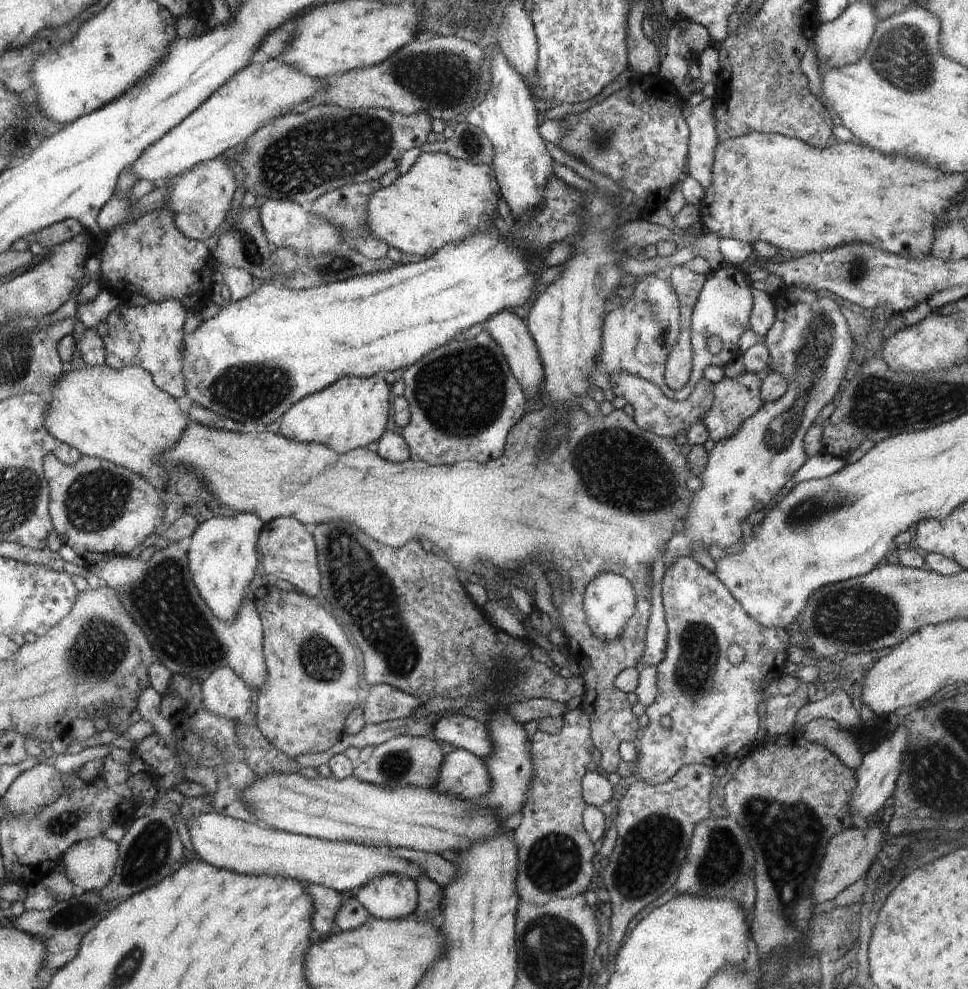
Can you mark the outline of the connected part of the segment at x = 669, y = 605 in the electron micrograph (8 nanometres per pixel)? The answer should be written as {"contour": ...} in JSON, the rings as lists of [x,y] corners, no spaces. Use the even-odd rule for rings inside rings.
{"contour":[[[678,558],[678,562],[659,573],[658,578],[661,580],[668,644],[664,660],[653,668],[656,671],[658,696],[645,711],[649,723],[639,734],[636,744],[638,760],[634,772],[638,781],[654,786],[668,782],[682,766],[700,763],[718,768],[724,760],[732,760],[736,752],[759,739],[763,727],[756,708],[760,704],[762,692],[772,680],[783,675],[787,662],[786,650],[790,645],[785,629],[766,628],[754,622],[718,577],[708,572],[696,559]],[[731,644],[738,644],[746,653],[741,664],[729,662],[726,652]],[[664,716],[671,718],[670,728],[663,726],[661,720]]]}

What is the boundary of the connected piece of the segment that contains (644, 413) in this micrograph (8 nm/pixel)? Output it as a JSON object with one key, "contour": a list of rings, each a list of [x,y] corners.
{"contour":[[[614,372],[614,374],[609,374],[609,377],[610,388],[612,388],[610,391],[611,397],[622,396],[634,408],[632,419],[637,425],[661,437],[675,438],[685,431],[688,432],[691,424],[704,422],[704,416],[714,402],[714,383],[704,376],[696,384],[690,398],[684,400],[684,402],[676,402],[666,398],[656,384],[652,384],[652,382],[648,382],[640,376],[632,376],[628,372]]]}

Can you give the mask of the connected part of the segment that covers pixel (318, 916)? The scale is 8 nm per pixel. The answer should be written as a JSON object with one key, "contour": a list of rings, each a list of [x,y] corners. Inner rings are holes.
{"contour":[[[314,883],[307,885],[306,888],[308,888],[308,894],[312,898],[312,906],[314,906],[315,927],[322,935],[336,932],[337,927],[334,920],[336,920],[336,914],[340,910],[340,906],[342,906],[340,893],[330,887]]]}

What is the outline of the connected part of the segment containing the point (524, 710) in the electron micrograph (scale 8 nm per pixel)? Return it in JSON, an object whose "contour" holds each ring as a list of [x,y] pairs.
{"contour":[[[536,698],[525,702],[512,703],[507,706],[508,716],[512,716],[518,724],[525,724],[536,718],[563,717],[571,711],[568,703],[554,702],[550,699]]]}

